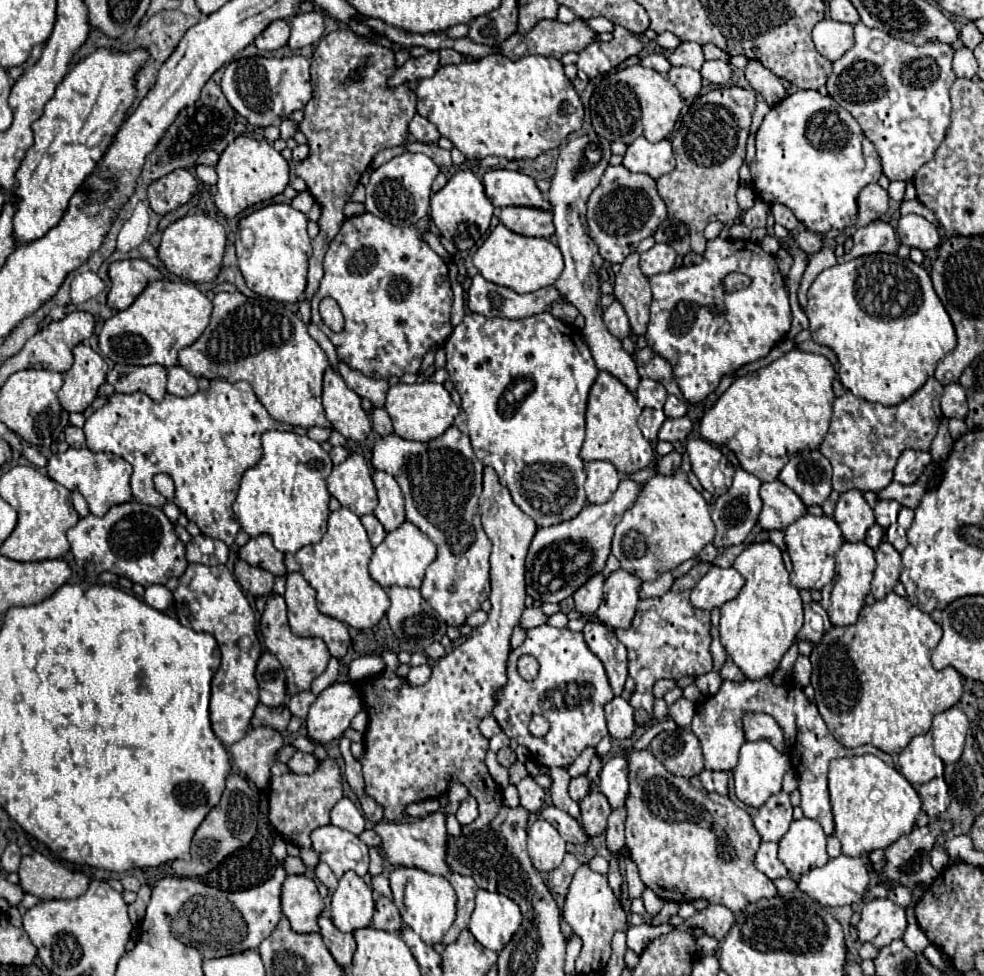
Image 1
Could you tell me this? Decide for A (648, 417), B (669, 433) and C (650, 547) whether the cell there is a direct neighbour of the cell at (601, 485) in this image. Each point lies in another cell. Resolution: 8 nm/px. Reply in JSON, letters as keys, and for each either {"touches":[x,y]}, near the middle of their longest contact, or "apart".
{"A":"apart","B":"apart","C":"apart"}

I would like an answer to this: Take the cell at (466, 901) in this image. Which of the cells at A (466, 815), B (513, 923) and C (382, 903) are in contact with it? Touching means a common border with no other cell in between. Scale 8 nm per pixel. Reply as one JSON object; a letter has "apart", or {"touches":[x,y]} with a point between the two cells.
{"A":"apart","B":{"touches":[473,908]},"C":"apart"}

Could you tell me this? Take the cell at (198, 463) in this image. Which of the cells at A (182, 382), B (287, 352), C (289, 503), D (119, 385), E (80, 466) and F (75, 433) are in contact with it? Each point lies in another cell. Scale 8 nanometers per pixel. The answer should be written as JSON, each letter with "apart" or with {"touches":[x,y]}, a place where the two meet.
{"A":{"touches":[182,396]},"B":{"touches":[265,407]},"C":{"touches":[250,467]},"D":{"touches":[143,393]},"E":{"touches":[130,475]},"F":{"touches":[84,436]}}

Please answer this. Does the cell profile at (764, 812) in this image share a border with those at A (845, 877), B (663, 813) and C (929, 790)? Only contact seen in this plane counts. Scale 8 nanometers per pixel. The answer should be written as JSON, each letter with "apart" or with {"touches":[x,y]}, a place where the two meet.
{"A":"apart","B":{"touches":[756,830]},"C":"apart"}

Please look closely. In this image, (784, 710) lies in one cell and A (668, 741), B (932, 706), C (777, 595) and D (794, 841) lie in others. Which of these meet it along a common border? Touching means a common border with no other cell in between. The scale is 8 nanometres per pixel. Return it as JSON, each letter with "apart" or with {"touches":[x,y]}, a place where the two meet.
{"A":{"touches":[699,745]},"B":{"touches":[841,743]},"C":{"touches":[758,679]},"D":{"touches":[817,823]}}

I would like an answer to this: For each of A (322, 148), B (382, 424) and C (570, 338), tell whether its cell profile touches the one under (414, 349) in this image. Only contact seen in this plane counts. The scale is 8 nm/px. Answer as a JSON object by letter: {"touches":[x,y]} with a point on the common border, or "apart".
{"A":{"touches":[323,258]},"B":"apart","C":{"touches":[448,337]}}

